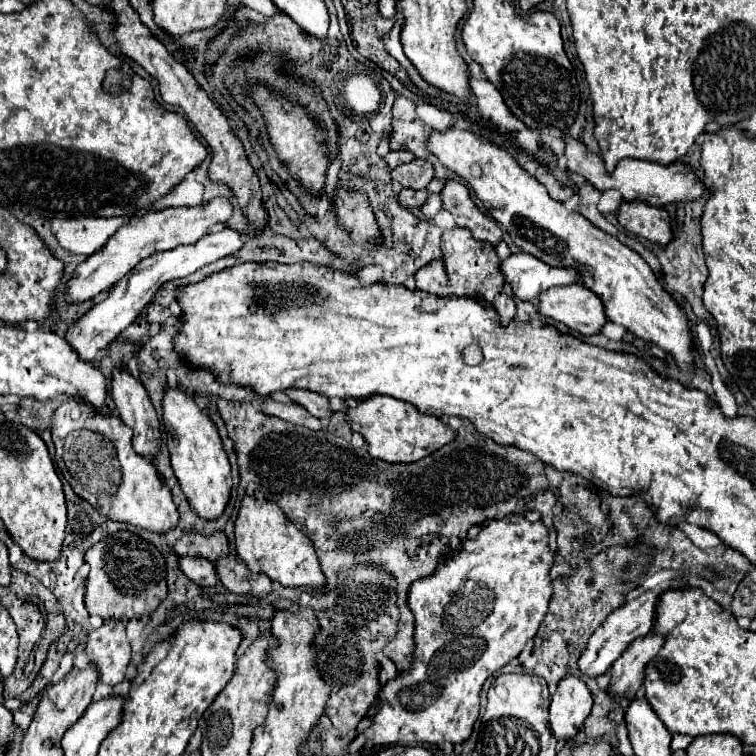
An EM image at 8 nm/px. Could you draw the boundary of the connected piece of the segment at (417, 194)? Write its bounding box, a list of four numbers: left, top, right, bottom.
[398,189,428,207]

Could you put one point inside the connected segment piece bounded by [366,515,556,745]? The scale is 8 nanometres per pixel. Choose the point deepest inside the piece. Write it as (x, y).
(475, 614)

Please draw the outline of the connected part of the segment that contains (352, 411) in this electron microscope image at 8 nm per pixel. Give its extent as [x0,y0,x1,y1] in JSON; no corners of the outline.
[346,395,456,463]

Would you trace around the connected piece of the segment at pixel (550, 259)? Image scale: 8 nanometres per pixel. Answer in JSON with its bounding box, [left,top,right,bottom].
[428,125,694,369]

